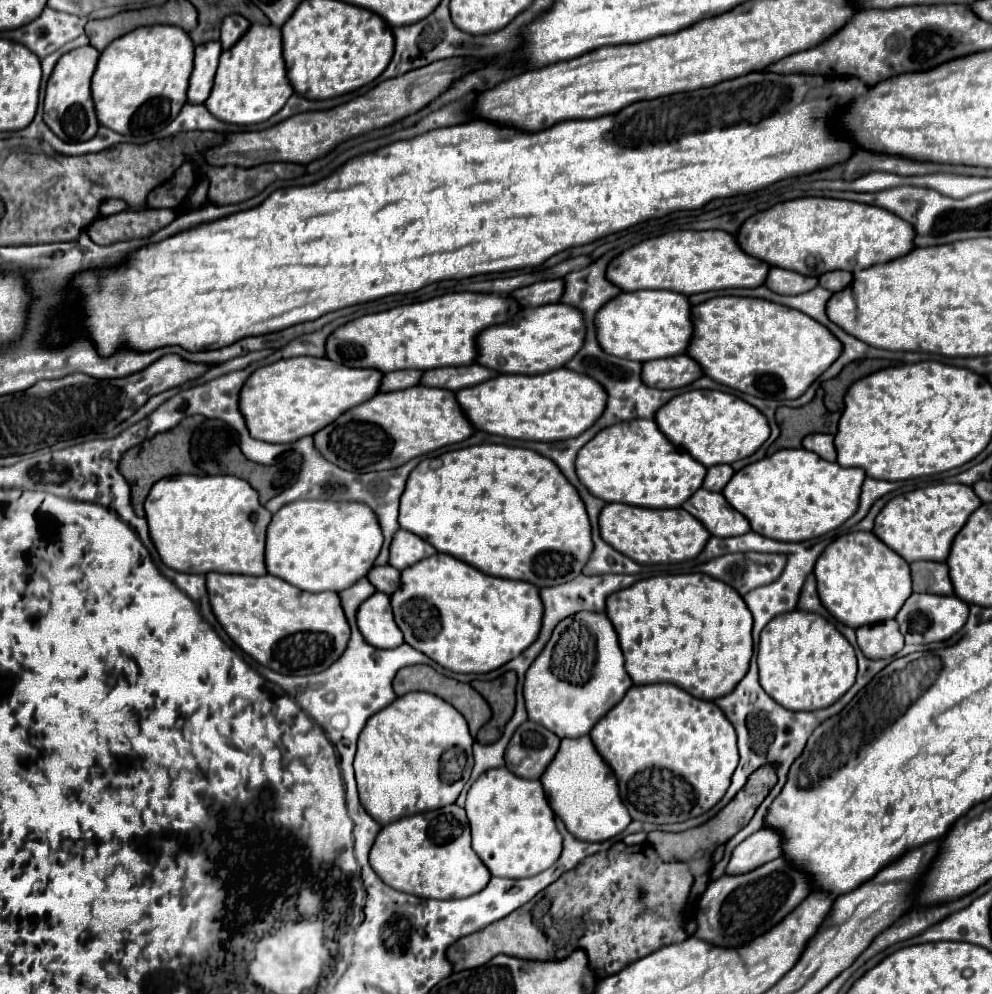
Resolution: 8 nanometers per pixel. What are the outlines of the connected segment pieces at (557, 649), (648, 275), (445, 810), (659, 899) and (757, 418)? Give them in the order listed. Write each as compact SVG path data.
M579 611L555 627L547 647L527 671L523 697L525 707L529 707L529 719L563 739L589 735L591 727L623 699L631 685L607 615Z
M673 231L623 251L609 267L607 277L621 291L669 289L683 295L731 287L759 287L765 283L771 265L741 251L737 237L727 231Z
M455 803L385 825L373 843L369 863L389 887L425 899L471 897L491 879L483 861L471 849L465 809Z
M615 843L609 851L595 853L583 859L583 863L579 863L579 867L575 867L573 871L563 873L555 883L535 895L517 913L513 911L505 919L495 921L485 929L455 941L447 949L447 959L453 965L453 971L465 971L479 967L501 953L517 959L561 961L567 959L577 947L585 945L591 971L595 971L597 977L615 975L629 963L643 959L659 951L661 947L681 943L689 937L689 933L685 931L685 919L693 881L695 879L689 873L687 865L663 863L649 847L639 849L637 845L627 849L625 843Z
M695 389L677 395L655 413L655 423L675 447L685 449L705 467L733 463L753 455L771 433L769 423L759 409L731 393L711 389Z

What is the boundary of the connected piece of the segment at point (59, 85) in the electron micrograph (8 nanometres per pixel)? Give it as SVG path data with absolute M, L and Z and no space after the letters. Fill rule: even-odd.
M91 45L79 47L79 49L71 51L71 53L65 53L59 59L59 63L55 65L55 71L51 73L51 77L47 81L43 117L45 117L47 127L59 139L63 139L67 143L71 143L71 141L87 141L99 129L95 109L93 109L93 101L91 101L91 91L89 91L89 83L91 83L91 75L95 71L95 65L97 65L97 57L99 57L99 51L93 49Z

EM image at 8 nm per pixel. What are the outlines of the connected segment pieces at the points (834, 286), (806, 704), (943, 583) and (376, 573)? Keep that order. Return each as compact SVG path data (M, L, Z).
M831 271L831 273L819 277L819 285L827 287L831 293L845 289L851 281L853 281L853 275L849 271Z
M791 611L771 619L759 641L759 683L767 695L791 711L817 711L839 701L855 683L857 661L849 641L821 615Z
M911 563L913 591L933 595L953 595L949 569L945 563Z
M391 565L373 567L367 577L375 585L377 591L387 593L387 595L393 595L399 589L399 585L401 585L401 571L391 567Z

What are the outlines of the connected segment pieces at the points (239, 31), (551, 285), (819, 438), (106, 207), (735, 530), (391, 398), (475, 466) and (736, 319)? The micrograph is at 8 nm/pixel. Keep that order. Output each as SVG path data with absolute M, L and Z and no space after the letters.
M227 15L221 25L221 45L223 49L231 49L251 27L251 23L241 15Z
M563 279L537 281L529 287L521 287L511 293L523 307L537 307L547 303L557 303L563 297Z
M807 435L803 439L803 447L807 451L817 453L819 457L823 457L825 461L837 461L837 451L833 445L833 435Z
M109 199L109 201L105 201L103 205L101 205L101 213L103 215L113 215L113 213L121 213L121 211L125 211L125 203L123 201L119 201L119 199Z
M699 489L691 499L687 499L687 503L683 503L683 507L715 537L745 535L751 531L749 521L739 515L739 511L735 511L721 493Z
M415 385L403 391L375 395L367 403L343 413L335 423L323 427L323 431L317 431L313 439L327 461L347 471L369 473L397 469L413 457L461 443L473 433L475 427L461 411L453 391Z
M473 445L423 459L407 479L399 525L423 537L439 553L453 555L487 575L529 581L539 589L561 585L581 575L593 551L591 523L577 489L551 459L531 449L509 445Z
M713 297L701 305L695 305L691 309L691 315L693 315L695 331L687 355L699 361L705 375L709 375L713 381L755 397L777 399L777 401L797 399L841 355L841 343L831 331L827 331L827 327L815 323L815 319L803 315L801 311L765 299Z

